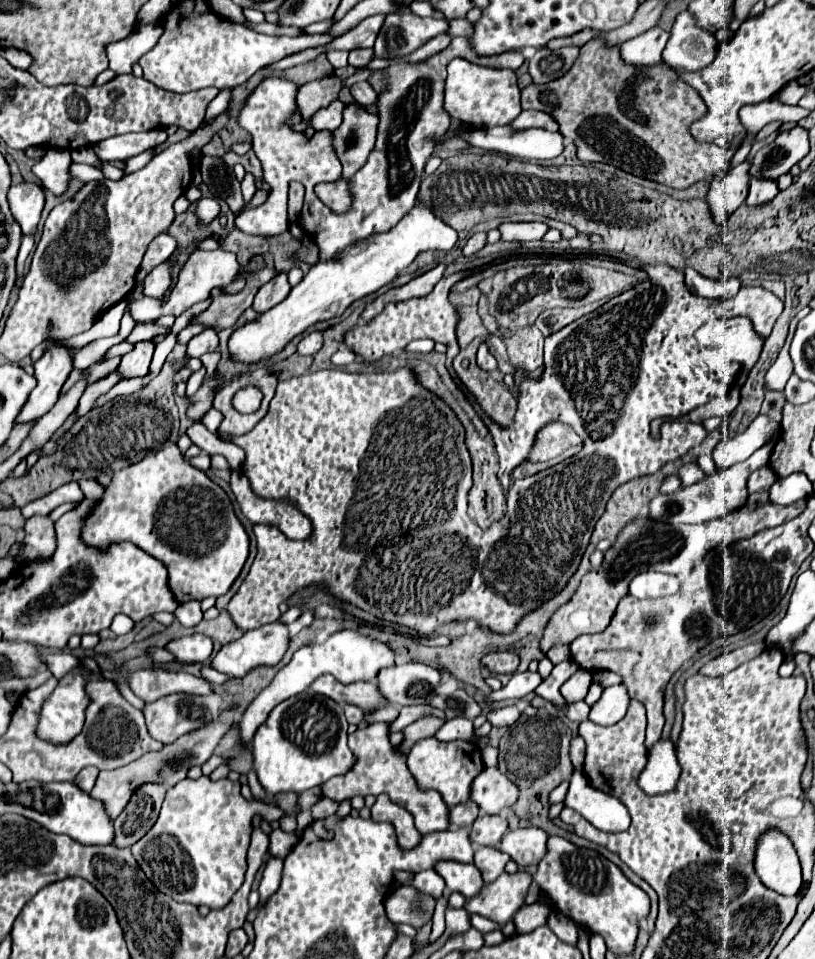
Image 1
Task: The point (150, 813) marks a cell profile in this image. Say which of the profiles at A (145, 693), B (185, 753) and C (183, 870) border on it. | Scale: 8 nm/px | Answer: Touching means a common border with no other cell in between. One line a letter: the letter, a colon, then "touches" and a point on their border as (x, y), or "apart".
A: apart
B: touches (134, 793)
C: touches (154, 822)

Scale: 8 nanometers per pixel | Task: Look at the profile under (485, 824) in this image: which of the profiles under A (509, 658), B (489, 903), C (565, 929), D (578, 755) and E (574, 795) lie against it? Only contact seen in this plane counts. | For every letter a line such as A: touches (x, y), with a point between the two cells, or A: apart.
A: apart
B: apart
C: apart
D: apart
E: apart

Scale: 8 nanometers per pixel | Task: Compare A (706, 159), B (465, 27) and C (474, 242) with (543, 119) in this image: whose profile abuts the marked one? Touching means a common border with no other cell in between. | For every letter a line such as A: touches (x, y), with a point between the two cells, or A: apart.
A: touches (547, 114)
B: apart
C: apart

